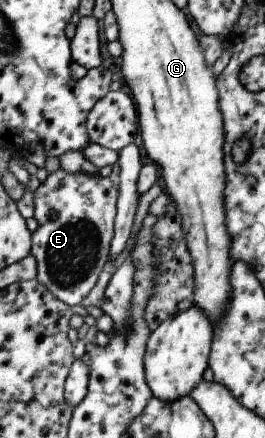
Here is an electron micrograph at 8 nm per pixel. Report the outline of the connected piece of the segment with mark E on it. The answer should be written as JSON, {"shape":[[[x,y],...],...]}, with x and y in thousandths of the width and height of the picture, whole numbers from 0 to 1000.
{"shape":[[[219,384],[219,388],[192,393],[181,397],[174,411],[151,420],[151,425],[128,438],[128,498],[143,507],[140,523],[117,532],[117,578],[136,594],[136,639],[151,644],[151,648],[166,648],[174,658],[211,680],[223,680],[242,694],[257,694],[257,699],[287,699],[287,694],[302,694],[317,678],[355,658],[362,642],[370,639],[370,630],[377,630],[377,621],[385,621],[385,612],[392,612],[392,603],[411,591],[415,584],[415,564],[423,553],[423,541],[430,539],[430,514],[434,498],[442,486],[442,452],[449,445],[449,429],[423,418],[423,411],[408,404],[377,402],[362,397],[362,402],[347,402],[347,397],[325,397],[325,393],[287,393],[287,397],[264,397],[264,393],[242,388],[242,384]]]}

